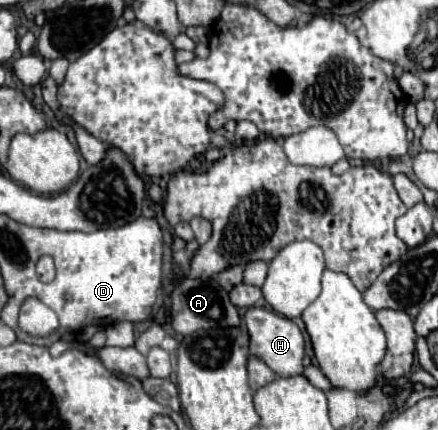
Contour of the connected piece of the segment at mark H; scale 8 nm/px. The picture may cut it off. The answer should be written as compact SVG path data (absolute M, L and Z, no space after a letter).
M249 308L245 312L245 326L251 338L251 354L261 358L277 376L297 376L303 374L305 340L299 326L289 318L269 310L269 308Z

